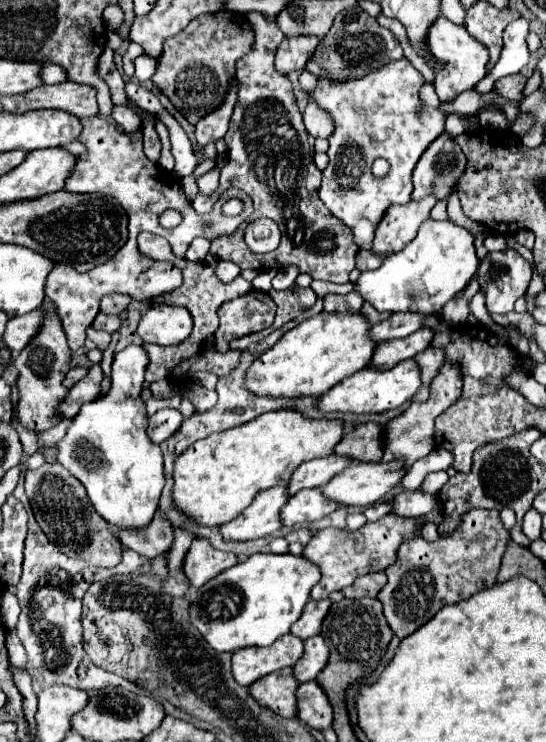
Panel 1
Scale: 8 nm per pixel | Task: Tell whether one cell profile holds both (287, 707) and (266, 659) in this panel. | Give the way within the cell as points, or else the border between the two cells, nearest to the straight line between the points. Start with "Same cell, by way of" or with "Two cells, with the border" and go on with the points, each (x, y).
Two cells, with the border (249, 688), (252, 683), (255, 683), (258, 679), (263, 679), (266, 675), (274, 673), (274, 671), (293, 667)

